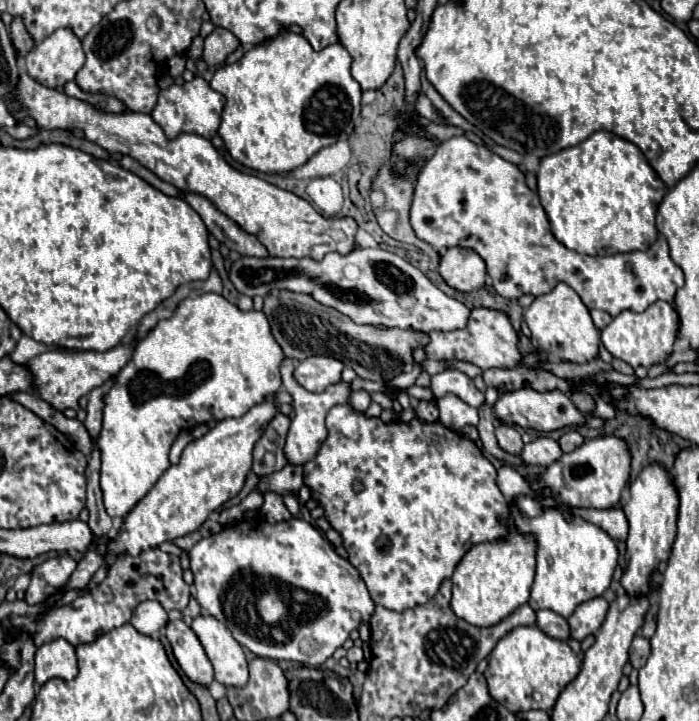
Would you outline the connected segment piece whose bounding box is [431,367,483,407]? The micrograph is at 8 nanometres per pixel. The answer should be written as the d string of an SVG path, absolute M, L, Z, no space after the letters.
M445 367L441 373L431 377L431 389L437 399L443 397L445 393L455 393L471 407L481 407L483 403L483 393L473 385L473 381L465 373L453 367Z

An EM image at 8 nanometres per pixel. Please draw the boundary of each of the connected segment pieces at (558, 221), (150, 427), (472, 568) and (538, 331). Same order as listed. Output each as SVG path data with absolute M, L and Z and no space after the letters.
M597 131L575 147L543 157L537 185L553 235L577 253L615 255L645 251L657 239L655 213L667 187L643 153L615 133Z
M205 293L195 299L187 297L177 309L179 313L175 311L171 319L159 321L157 327L139 341L129 363L117 373L115 385L105 395L103 429L99 433L101 491L105 509L111 517L125 517L137 501L149 493L161 473L171 465L167 455L181 431L225 417L239 419L253 405L281 389L279 365L285 359L285 353L275 341L263 311L241 311L217 293Z
M507 515L505 521L507 535L495 541L485 541L473 545L465 557L459 561L451 581L453 581L453 599L451 607L459 619L475 627L491 627L513 613L519 605L527 603L529 589L535 575L535 551L537 539L533 535L523 535L517 531L513 515Z
M559 283L551 293L539 295L525 311L525 321L531 331L531 341L543 351L559 359L587 363L599 355L599 329L593 325L589 309L581 297L565 283Z

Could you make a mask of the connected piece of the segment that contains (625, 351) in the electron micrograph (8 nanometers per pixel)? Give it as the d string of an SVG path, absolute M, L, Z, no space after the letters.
M655 301L643 313L635 311L619 313L605 329L601 329L601 341L613 357L623 359L631 367L639 365L651 367L655 363L663 363L671 355L677 329L679 329L679 317L675 313L675 307L667 301Z

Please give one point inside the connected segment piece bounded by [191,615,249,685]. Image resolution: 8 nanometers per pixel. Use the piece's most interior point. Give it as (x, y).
(226, 655)

